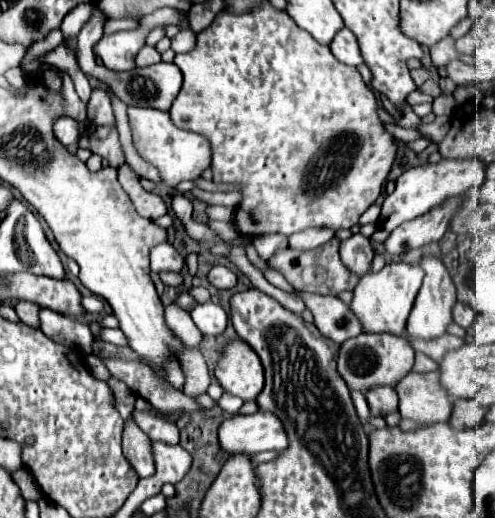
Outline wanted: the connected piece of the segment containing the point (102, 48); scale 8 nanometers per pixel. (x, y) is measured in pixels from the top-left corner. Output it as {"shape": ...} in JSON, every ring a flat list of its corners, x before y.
{"shape":[[140,21,136,29,130,31,116,31,112,35,102,37,94,51,102,57,104,67,112,71,128,71,134,69,134,59,138,51,144,47,148,33,148,23]]}

